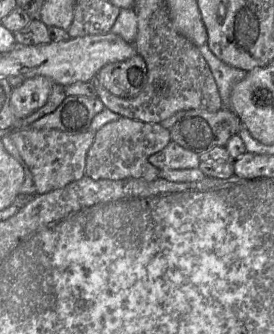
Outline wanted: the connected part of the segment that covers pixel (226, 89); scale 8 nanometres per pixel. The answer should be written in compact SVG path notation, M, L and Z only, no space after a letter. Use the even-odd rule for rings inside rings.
M207 45L198 47L198 49L206 60L216 81L219 94L223 102L223 108L230 109L231 91L234 85L246 76L247 71L225 64L211 52Z

